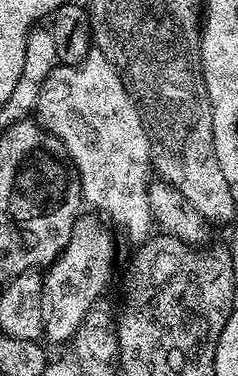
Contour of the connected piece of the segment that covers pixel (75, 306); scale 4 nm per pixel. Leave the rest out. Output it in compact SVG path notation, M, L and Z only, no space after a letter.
M82 215L75 222L69 244L42 277L43 332L46 341L55 344L65 344L74 338L85 316L94 309L93 304L104 292L113 272L115 242L112 231L96 215L88 215Z

